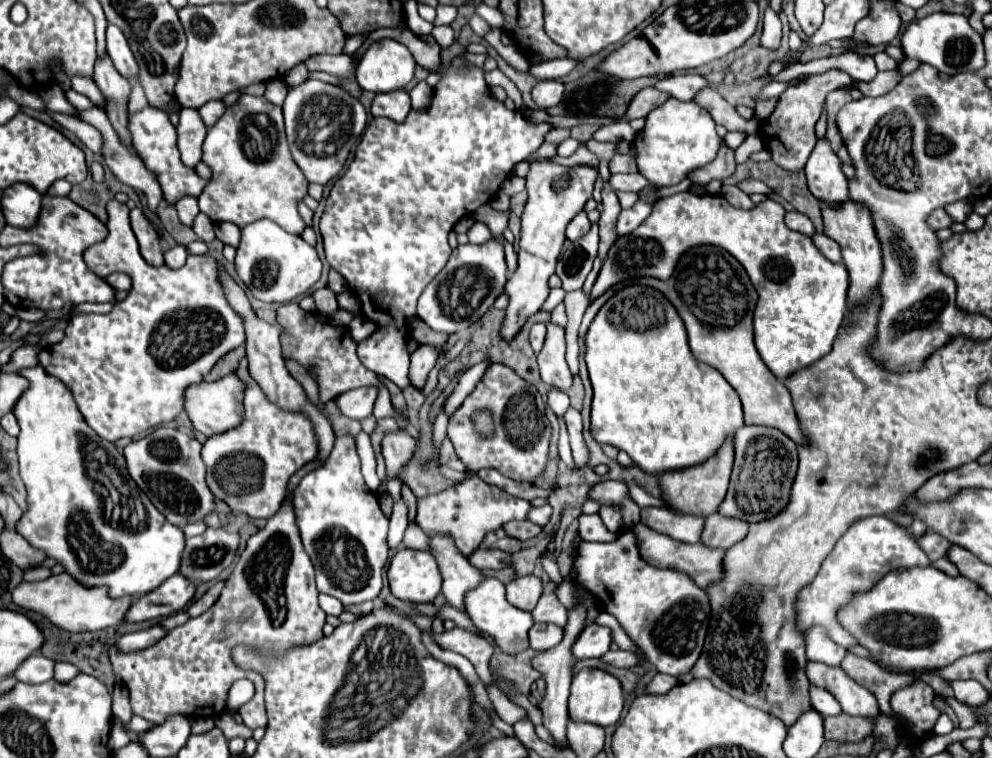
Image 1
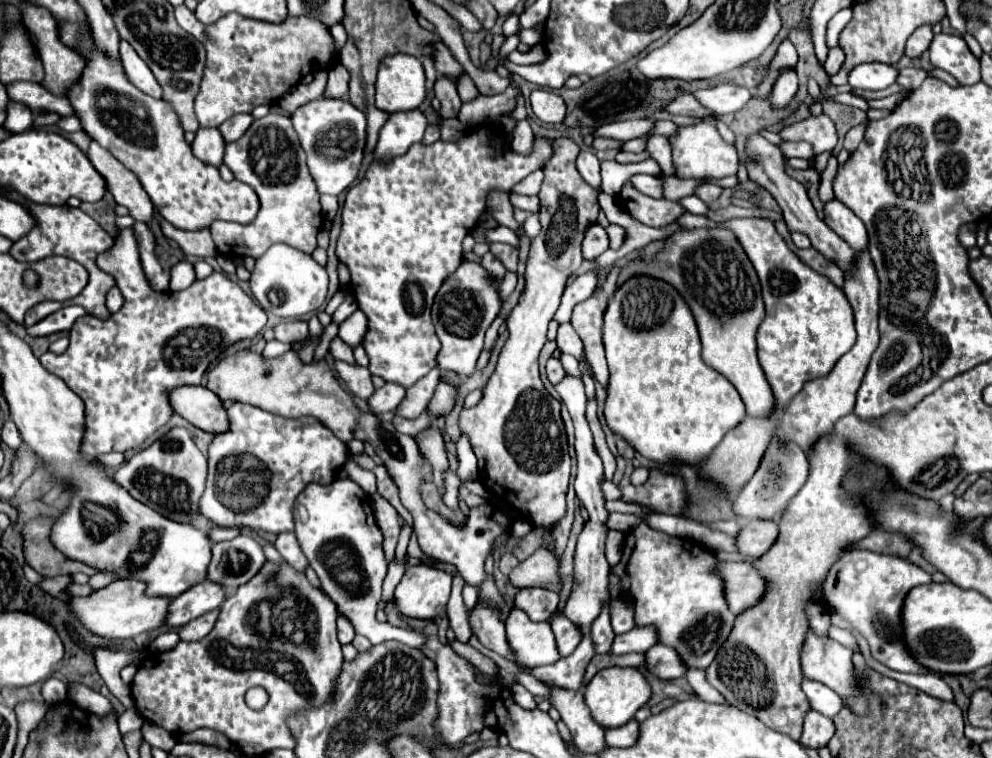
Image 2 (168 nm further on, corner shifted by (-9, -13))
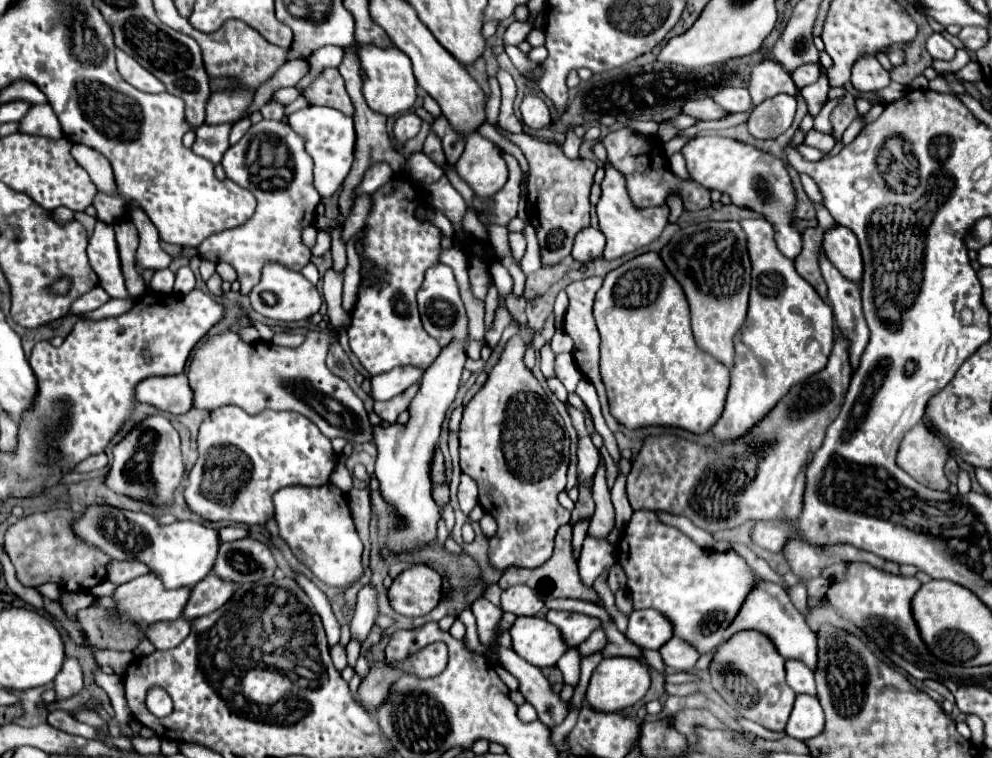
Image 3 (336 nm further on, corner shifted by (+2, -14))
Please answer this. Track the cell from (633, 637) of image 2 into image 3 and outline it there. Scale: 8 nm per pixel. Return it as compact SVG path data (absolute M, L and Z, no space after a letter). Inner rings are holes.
M635 610L629 616L625 638L639 648L659 650L671 638L671 624L655 610Z

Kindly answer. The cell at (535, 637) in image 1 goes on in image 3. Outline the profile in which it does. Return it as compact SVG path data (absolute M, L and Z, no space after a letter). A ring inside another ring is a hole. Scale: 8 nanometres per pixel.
M549 610L547 622L559 628L563 642L567 646L579 646L601 624L599 618L591 618L579 612L561 612L561 610Z

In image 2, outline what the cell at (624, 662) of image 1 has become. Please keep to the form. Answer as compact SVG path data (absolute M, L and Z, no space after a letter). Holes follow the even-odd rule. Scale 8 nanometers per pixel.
M652 647L646 651L646 663L648 671L654 671L660 679L676 679L686 675L686 667L682 667L682 659L678 659L678 653L674 653L672 647Z

